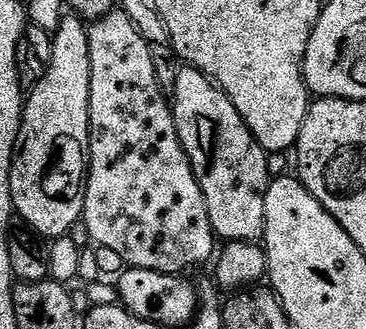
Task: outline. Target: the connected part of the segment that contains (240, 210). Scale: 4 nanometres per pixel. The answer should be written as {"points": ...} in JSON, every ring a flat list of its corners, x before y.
{"points":[[179,67,172,107,178,137,204,194,215,237,222,242,261,241,266,234,266,187,272,179,267,152,258,145,236,106,232,106,221,88,198,68]]}

